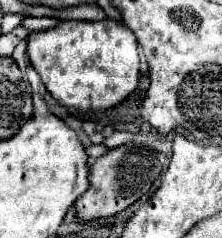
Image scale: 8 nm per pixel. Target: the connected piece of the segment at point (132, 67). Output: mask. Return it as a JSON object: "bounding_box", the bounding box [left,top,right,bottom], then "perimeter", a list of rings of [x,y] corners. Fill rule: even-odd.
{"bounding_box":[27,21,139,111],"perimeter":[[[61,21],[55,29],[35,31],[27,39],[27,55],[51,97],[71,109],[105,111],[123,103],[139,85],[139,51],[133,31],[105,21]]]}

